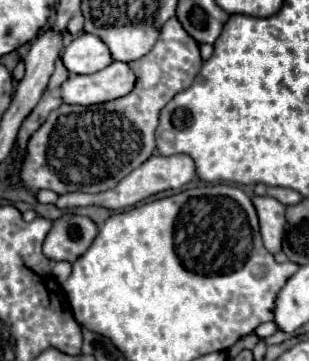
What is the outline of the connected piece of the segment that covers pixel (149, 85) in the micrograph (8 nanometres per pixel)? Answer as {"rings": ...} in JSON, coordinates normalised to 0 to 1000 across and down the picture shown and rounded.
{"rings":[[[544,53],[544,64],[531,64],[518,102],[505,114],[505,125],[492,130],[492,141],[479,152],[466,152],[447,169],[427,169],[421,186],[440,202],[440,241],[369,280],[350,285],[317,285],[317,291],[227,291],[227,285],[201,285],[181,307],[168,307],[155,319],[155,330],[123,352],[123,363],[91,385],[84,402],[84,429],[58,463],[58,490],[65,507],[104,529],[123,524],[162,524],[188,540],[214,540],[214,535],[330,535],[350,529],[362,518],[375,518],[414,479],[427,479],[440,463],[453,463],[498,418],[505,418],[505,352],[518,335],[518,307],[537,296],[537,285],[583,252],[608,247],[628,224],[628,213],[641,208],[647,186],[654,186],[654,163],[647,163],[647,141],[634,130],[634,119],[621,119],[621,108],[608,108],[608,97],[595,97],[595,86],[583,86],[583,64],[570,64],[570,53]]]}

